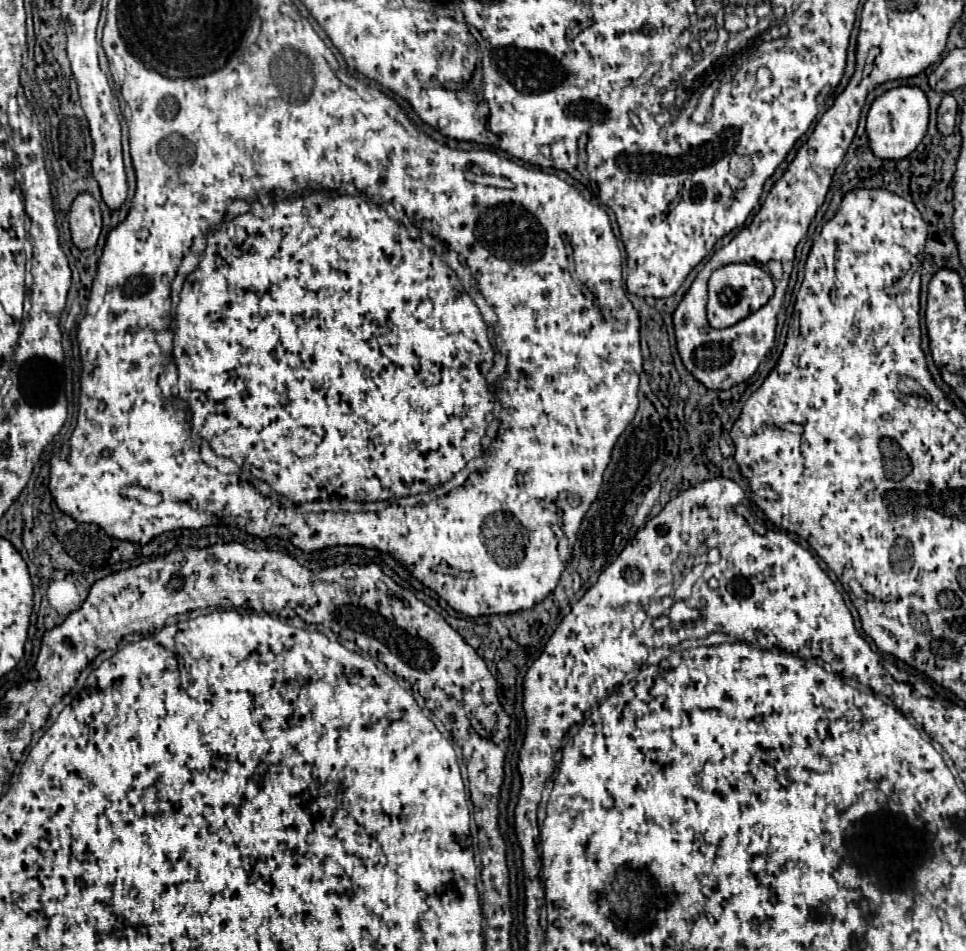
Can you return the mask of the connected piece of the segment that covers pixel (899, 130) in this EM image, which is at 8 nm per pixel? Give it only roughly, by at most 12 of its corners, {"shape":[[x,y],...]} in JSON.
{"shape":[[899,85],[867,115],[871,149],[903,159],[923,141],[929,101]]}

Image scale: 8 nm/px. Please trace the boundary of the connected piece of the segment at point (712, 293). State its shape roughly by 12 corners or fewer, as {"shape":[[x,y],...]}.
{"shape":[[725,265],[709,279],[707,319],[725,329],[773,295],[759,265]]}

